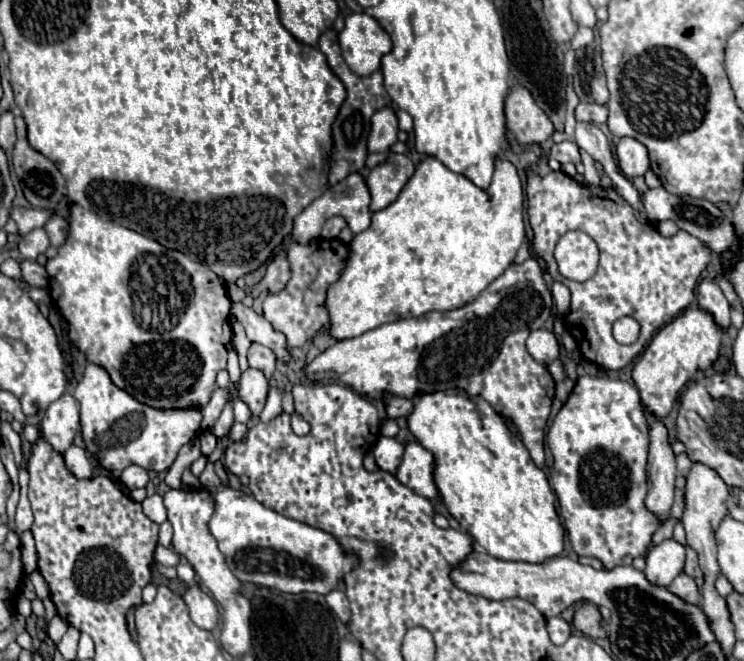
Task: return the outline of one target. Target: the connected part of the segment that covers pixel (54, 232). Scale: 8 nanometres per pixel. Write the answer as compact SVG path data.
M52 216L52 220L46 224L44 230L48 232L52 246L60 248L66 242L66 236L68 236L68 222L60 216Z

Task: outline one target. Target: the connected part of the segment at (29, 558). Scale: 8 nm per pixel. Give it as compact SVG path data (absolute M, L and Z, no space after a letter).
M26 530L22 534L22 562L24 562L24 570L26 574L34 572L38 568L38 558L36 558L36 548L34 548L34 538L32 538L32 532Z

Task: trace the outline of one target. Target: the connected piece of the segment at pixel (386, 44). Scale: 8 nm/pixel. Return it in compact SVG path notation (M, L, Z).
M368 14L346 16L346 26L338 36L346 64L358 76L370 76L380 68L380 58L392 50L390 36Z

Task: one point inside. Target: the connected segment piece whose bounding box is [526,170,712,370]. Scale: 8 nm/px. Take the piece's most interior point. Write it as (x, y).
(641, 273)

